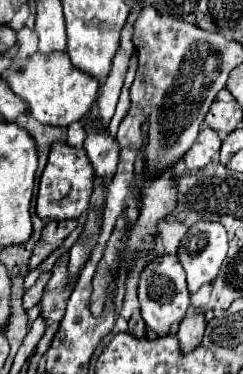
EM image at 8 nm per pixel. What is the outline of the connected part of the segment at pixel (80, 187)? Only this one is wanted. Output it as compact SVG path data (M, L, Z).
M53 143L49 161L45 171L39 179L39 193L37 193L37 215L41 219L79 219L87 209L93 193L93 167L85 153L85 149L71 147L67 143Z

